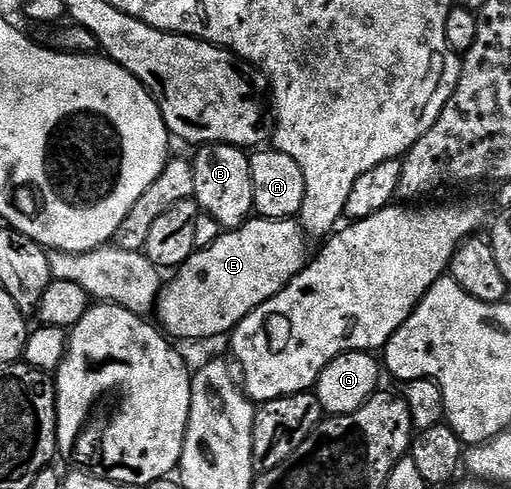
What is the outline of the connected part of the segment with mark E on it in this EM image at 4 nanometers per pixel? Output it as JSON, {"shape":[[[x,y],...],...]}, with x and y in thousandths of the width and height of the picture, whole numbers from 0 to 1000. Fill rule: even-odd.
{"shape":[[[495,444],[483,456],[474,458],[470,464],[456,464],[431,476],[431,483],[417,493],[409,505],[393,503],[389,509],[376,515],[376,524],[368,528],[356,544],[342,548],[337,573],[319,581],[311,607],[305,609],[305,626],[301,630],[301,644],[307,654],[317,663],[319,675],[327,679],[339,695],[344,693],[415,693],[421,685],[444,687],[448,681],[460,677],[466,663],[479,652],[483,644],[505,624],[513,624],[521,616],[528,616],[528,607],[536,607],[550,595],[560,581],[579,564],[589,550],[605,536],[607,513],[603,521],[603,497],[607,499],[605,483],[597,481],[593,464],[577,446],[568,448],[511,448]]]}

